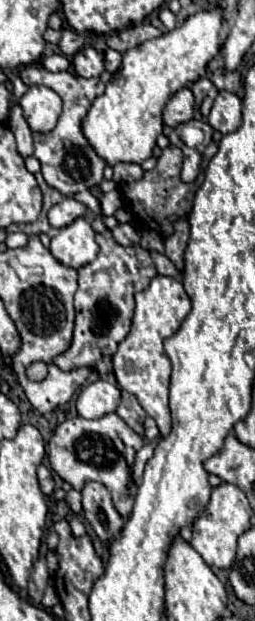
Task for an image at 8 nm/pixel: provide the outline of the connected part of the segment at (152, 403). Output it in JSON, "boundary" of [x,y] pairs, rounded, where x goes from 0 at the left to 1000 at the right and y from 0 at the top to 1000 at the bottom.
{"boundary":[[[616,443],[592,459],[569,469],[529,472],[529,507],[514,517],[506,539],[467,552],[459,568],[443,572],[443,594],[459,617],[522,633],[553,655],[616,678],[631,704],[569,717],[537,726],[529,752],[522,752],[522,771],[545,775],[561,768],[561,755],[576,742],[600,736],[616,713],[671,694],[671,665],[663,665],[663,604],[671,604],[671,585],[655,578],[655,568],[639,562],[639,549],[671,543],[725,507],[749,501],[749,481],[718,465],[718,456],[678,446],[631,446]]]}

